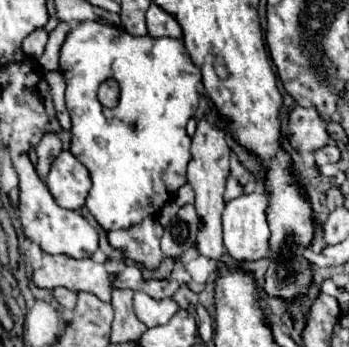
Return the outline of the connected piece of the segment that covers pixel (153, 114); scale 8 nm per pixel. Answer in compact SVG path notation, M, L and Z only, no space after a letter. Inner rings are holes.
M83 21L67 35L59 55L59 69L67 83L65 99L73 121L71 153L89 169L93 181L87 195L87 209L105 231L129 229L147 217L157 217L163 205L187 183L187 165L193 159L187 121L199 107L197 81L201 79L201 71L191 61L185 43L171 37L133 37L121 27ZM107 75L115 77L121 85L121 99L115 109L105 109L97 101L97 87Z

